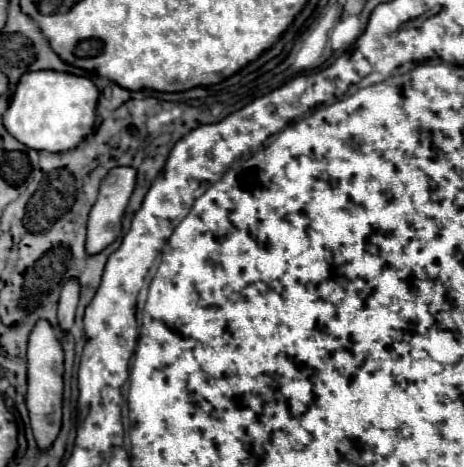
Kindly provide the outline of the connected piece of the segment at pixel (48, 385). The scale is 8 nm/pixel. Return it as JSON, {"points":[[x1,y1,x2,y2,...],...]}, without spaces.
{"points":[[38,320,28,340,28,394,26,404,30,412,32,432,40,446,46,450,58,436,62,424,62,374,64,374,64,350,58,332,48,320]]}

